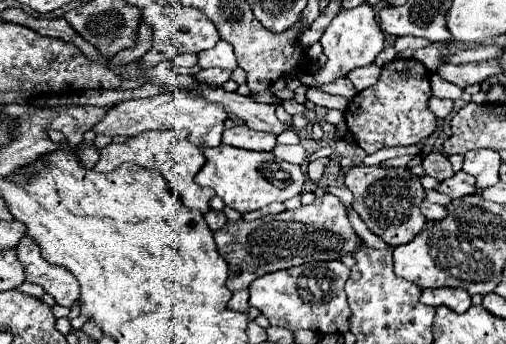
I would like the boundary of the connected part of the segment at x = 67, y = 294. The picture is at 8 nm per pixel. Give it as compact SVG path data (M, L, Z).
M24 237L20 241L20 245L16 247L16 253L20 263L26 267L28 283L36 283L44 287L44 291L52 295L58 305L64 305L64 307L74 305L74 301L80 297L80 289L74 275L66 267L48 263L42 257L40 247L30 237Z

